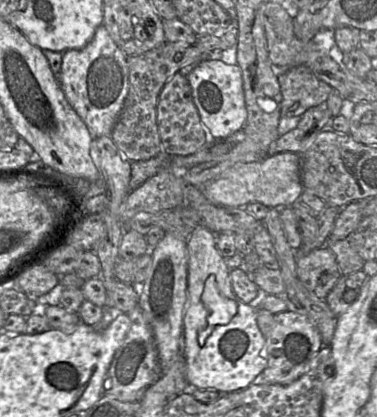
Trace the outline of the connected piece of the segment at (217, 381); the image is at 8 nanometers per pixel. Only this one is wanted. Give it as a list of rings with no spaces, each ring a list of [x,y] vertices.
[[[197,226],[186,240],[188,252],[188,298],[183,314],[185,338],[186,378],[189,384],[198,389],[209,389],[227,394],[249,387],[258,374],[267,366],[266,338],[257,325],[257,314],[266,310],[272,314],[288,311],[284,300],[268,295],[259,305],[253,307],[243,303],[234,293],[230,270],[225,258],[216,246],[216,235],[204,226]]]

